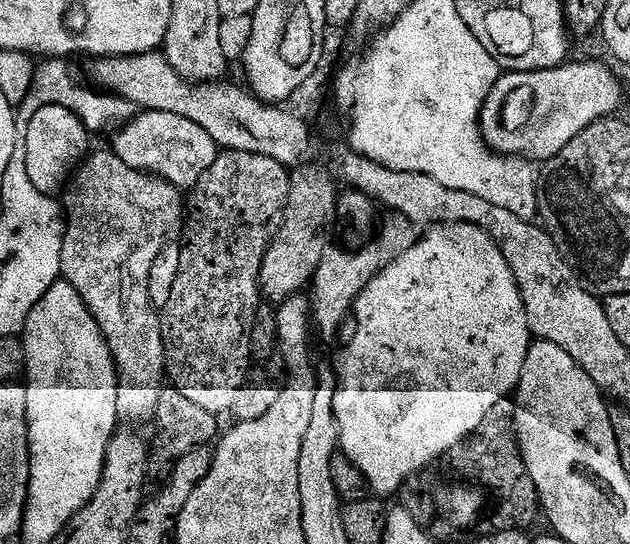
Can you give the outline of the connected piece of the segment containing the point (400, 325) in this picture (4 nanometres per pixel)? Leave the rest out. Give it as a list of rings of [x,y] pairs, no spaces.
[[[442,223],[433,225],[417,238],[416,244],[398,261],[386,265],[382,273],[378,273],[366,285],[366,289],[356,298],[354,323],[356,332],[344,351],[338,366],[338,386],[334,397],[334,417],[338,421],[339,450],[368,479],[368,486],[377,496],[395,496],[408,479],[412,479],[425,469],[431,468],[432,462],[443,460],[450,449],[459,447],[464,440],[479,429],[482,421],[498,405],[498,401],[509,398],[515,392],[522,377],[522,369],[526,365],[526,353],[530,346],[530,332],[527,325],[526,309],[522,301],[522,293],[518,289],[518,281],[502,253],[502,249],[481,227],[465,223]]]

